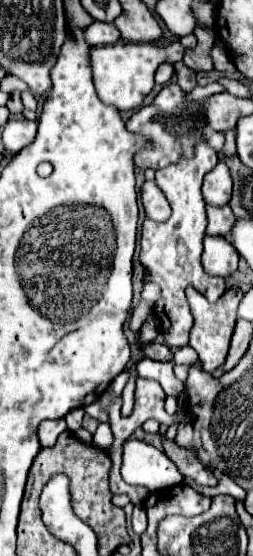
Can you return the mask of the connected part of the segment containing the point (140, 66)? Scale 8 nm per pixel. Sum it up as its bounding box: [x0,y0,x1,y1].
[90,41,184,111]

